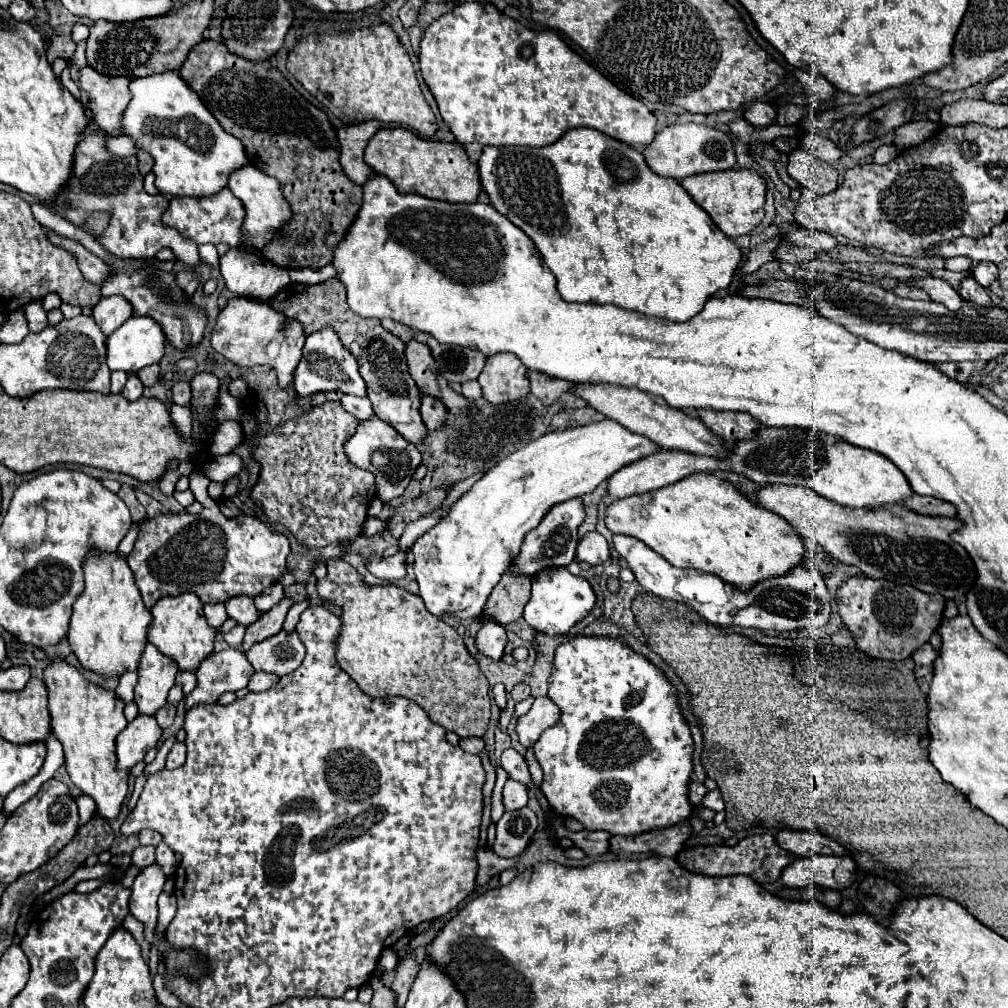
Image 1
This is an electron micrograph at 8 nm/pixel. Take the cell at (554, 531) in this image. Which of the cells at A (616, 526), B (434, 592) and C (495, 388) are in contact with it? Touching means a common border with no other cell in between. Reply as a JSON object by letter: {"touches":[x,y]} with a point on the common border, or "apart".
{"A":"apart","B":{"touches":[536,527]},"C":"apart"}

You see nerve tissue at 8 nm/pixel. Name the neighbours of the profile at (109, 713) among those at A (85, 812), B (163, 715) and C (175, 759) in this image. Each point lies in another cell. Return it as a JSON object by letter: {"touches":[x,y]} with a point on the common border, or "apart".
{"A":{"touches":[92,799]},"B":"apart","C":"apart"}

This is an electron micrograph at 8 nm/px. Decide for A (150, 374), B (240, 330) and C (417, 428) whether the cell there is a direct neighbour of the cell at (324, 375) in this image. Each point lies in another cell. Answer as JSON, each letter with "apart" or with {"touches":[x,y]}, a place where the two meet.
{"A":"apart","B":{"touches":[300,358]},"C":{"touches":[347,350]}}

